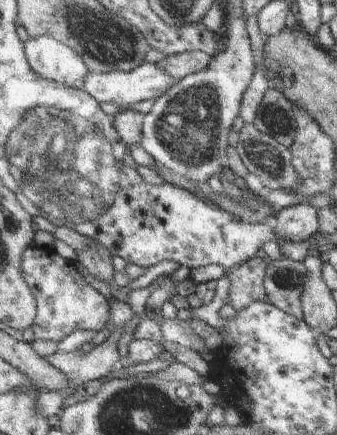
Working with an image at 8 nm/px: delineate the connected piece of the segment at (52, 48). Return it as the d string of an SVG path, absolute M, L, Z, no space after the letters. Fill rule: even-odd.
M42 35L25 41L24 49L35 73L69 87L83 87L84 77L90 71L72 47L53 36Z

